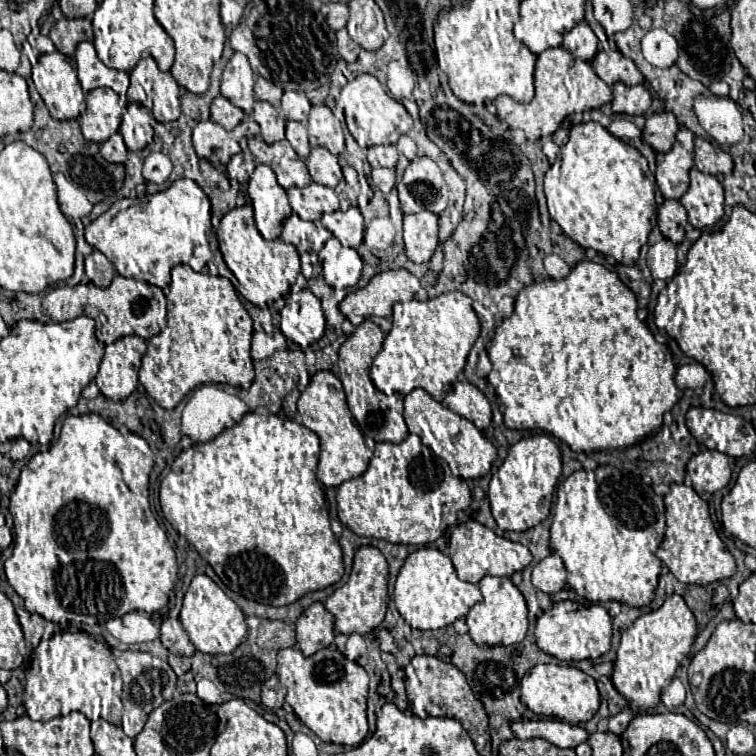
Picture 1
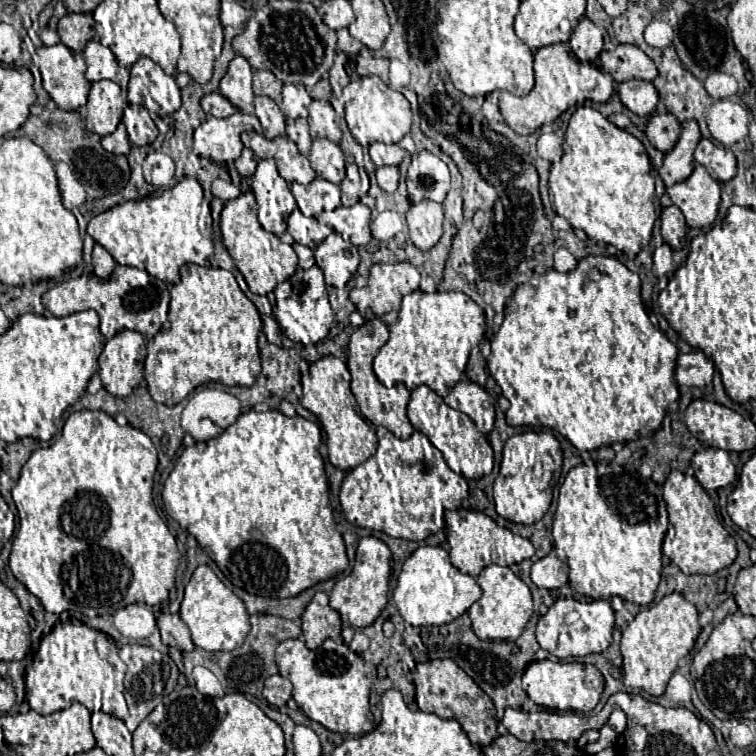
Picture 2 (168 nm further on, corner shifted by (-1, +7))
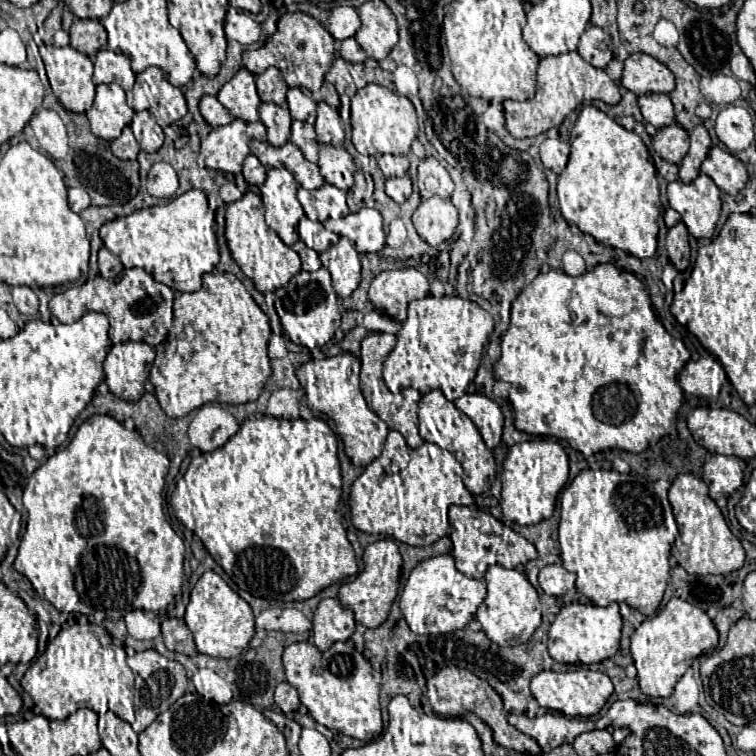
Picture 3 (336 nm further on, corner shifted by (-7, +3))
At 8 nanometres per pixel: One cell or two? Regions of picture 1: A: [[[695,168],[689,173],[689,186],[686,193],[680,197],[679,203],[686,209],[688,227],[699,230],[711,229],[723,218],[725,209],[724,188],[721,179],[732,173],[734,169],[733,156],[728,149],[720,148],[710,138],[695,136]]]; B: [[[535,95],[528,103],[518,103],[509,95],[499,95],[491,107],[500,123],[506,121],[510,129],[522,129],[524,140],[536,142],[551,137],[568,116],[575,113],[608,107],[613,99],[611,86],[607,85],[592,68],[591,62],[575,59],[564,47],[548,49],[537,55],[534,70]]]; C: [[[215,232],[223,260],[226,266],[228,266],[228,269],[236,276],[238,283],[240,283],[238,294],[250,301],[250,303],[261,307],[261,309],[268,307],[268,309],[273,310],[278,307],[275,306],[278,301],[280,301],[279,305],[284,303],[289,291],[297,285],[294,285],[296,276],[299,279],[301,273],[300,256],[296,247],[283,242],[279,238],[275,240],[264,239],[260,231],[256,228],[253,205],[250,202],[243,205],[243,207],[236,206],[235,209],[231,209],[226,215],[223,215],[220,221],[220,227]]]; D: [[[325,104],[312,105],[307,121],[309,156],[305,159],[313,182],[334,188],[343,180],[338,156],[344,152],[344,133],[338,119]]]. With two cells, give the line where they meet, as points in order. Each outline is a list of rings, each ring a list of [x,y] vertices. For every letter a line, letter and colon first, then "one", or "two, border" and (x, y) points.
A: two, border (695, 168), (708, 173), (720, 179)
B: one
C: one
D: two, border (311, 148), (313, 146), (325, 146), (337, 156)

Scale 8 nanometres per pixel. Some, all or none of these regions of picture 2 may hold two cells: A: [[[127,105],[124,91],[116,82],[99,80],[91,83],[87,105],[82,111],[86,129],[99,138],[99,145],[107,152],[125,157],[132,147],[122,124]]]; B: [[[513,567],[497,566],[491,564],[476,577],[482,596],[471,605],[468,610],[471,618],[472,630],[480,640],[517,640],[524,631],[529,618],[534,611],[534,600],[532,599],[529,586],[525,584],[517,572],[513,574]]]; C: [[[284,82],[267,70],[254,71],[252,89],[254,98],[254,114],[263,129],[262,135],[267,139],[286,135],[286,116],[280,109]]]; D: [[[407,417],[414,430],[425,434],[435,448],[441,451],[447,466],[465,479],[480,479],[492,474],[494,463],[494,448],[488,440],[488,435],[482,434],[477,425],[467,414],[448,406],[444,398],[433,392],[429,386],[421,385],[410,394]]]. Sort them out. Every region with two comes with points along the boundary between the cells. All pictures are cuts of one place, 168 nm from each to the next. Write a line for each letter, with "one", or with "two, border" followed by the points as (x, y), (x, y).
A: two, border (121, 123), (111, 133), (99, 138)
B: one
C: two, border (255, 95), (267, 95), (279, 105)
D: one

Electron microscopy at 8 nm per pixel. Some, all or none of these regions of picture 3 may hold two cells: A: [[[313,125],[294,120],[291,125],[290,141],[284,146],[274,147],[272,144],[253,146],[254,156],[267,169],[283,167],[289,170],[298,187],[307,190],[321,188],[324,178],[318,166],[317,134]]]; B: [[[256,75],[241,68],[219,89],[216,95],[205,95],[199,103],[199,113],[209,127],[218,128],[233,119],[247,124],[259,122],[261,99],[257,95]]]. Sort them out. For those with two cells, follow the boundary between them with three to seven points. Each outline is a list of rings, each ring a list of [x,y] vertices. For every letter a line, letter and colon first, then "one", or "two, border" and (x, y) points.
A: two, border (290, 140), (309, 161), (317, 163)
B: two, border (216, 95), (216, 99), (233, 118)

